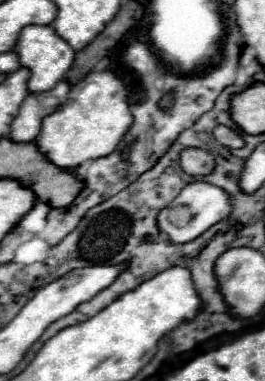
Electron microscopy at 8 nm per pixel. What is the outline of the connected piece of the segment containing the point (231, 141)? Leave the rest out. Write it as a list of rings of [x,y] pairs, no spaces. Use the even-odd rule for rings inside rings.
[[[222,127],[222,137],[224,137],[224,145],[226,147],[242,147],[244,145],[240,135],[234,133],[230,127]]]

